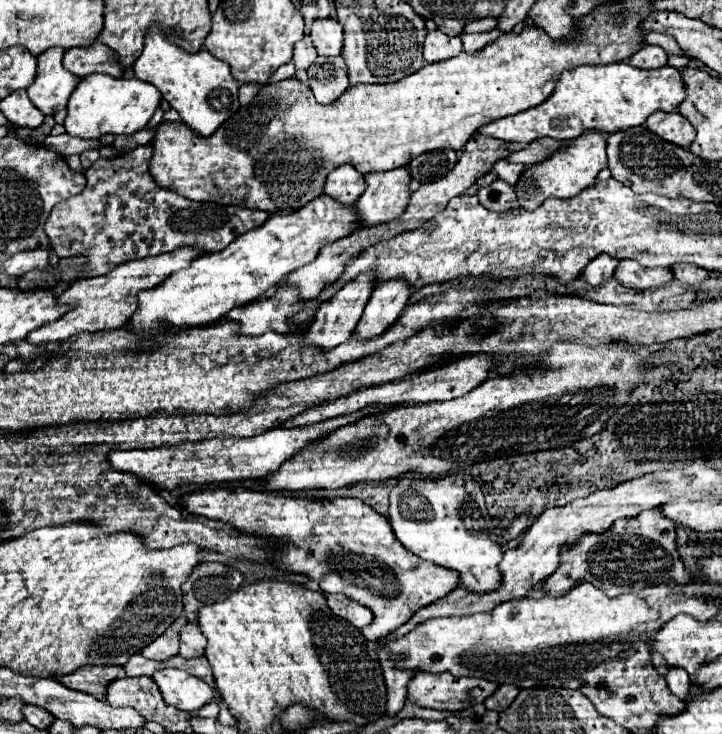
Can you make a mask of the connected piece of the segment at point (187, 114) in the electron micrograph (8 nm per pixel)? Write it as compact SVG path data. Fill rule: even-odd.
M159 22L149 26L145 34L145 46L141 56L133 64L135 78L159 88L161 96L179 112L181 120L197 134L211 136L221 122L225 122L237 108L239 84L229 72L229 64L201 48L199 52L187 52L173 42L173 34L167 34Z

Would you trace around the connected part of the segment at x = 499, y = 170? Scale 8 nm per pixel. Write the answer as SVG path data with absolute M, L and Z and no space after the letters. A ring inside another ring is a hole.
M499 160L499 162L495 162L495 166L493 166L493 174L499 178L499 180L505 180L507 184L515 184L517 180L519 180L519 174L523 172L523 164L511 164L511 162L507 162L507 160Z

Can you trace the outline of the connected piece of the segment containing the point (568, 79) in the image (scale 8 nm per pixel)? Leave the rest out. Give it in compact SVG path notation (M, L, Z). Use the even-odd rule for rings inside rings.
M625 62L605 66L579 66L559 76L553 94L545 102L525 112L489 122L479 128L479 134L521 144L529 144L531 140L543 136L555 140L571 140L587 128L611 134L629 126L641 126L655 110L673 112L683 98L685 90L681 72L671 66L655 70L641 70Z

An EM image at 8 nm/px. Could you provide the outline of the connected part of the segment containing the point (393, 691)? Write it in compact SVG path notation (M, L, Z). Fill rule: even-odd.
M379 650L379 660L383 670L384 681L387 687L387 711L385 716L396 715L404 706L407 699L407 684L413 678L409 670L393 668L393 656L385 650Z

